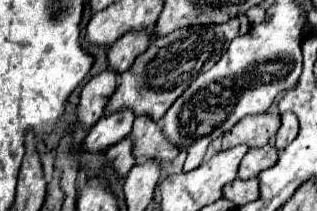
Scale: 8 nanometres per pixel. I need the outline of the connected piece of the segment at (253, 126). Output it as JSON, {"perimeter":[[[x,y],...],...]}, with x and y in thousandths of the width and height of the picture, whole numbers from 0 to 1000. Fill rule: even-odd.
{"perimeter":[[[830,536],[817,555],[773,555],[767,573],[754,573],[754,592],[741,592],[741,611],[703,640],[703,706],[741,697],[754,678],[773,678],[785,697],[830,697],[861,668],[868,630],[880,621],[880,592],[880,545],[855,536]]]}

